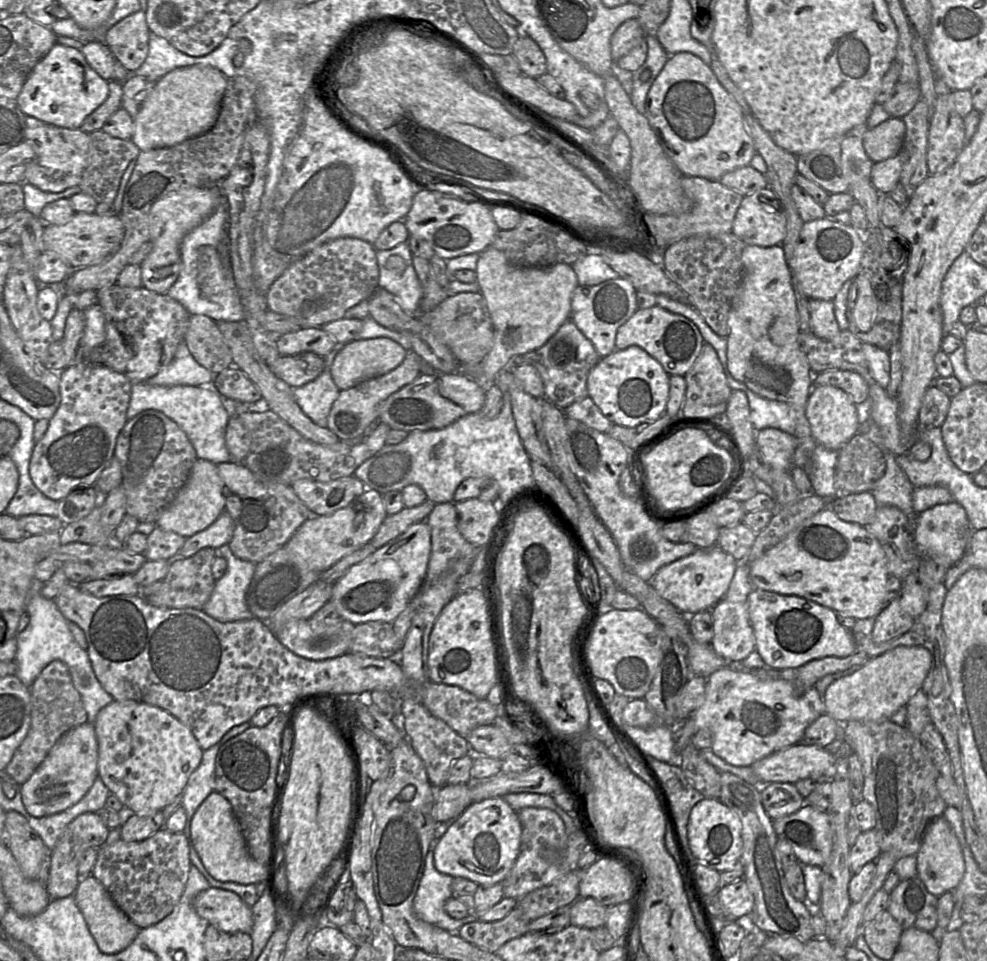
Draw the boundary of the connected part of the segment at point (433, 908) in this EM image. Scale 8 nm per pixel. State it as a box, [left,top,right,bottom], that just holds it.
[413,842,478,933]

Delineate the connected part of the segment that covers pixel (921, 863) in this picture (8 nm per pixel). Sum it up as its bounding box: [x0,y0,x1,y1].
[916,815,966,897]

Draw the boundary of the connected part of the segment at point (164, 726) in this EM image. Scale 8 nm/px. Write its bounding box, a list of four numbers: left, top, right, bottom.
[93,700,203,814]

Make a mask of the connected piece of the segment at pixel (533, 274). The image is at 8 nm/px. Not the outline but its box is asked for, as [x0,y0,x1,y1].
[476,247,578,392]

